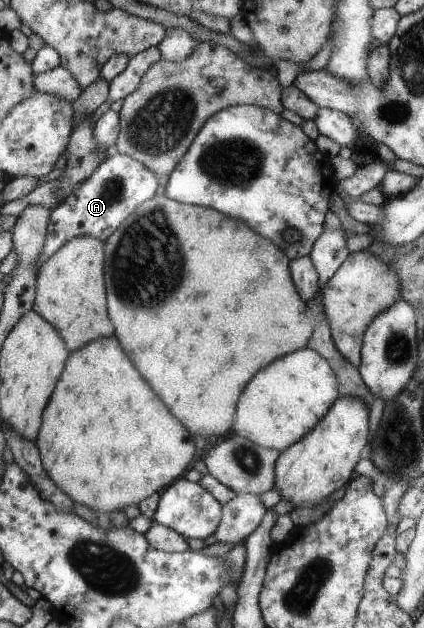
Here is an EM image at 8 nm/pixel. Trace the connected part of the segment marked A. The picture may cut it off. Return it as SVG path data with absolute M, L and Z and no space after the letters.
M111 153L107 159L103 159L101 165L87 177L79 187L75 187L75 193L69 193L55 209L50 210L49 227L47 228L47 239L43 245L43 253L35 261L35 269L47 261L54 253L71 240L71 237L79 235L91 235L99 241L109 238L109 235L117 229L119 223L143 201L155 196L159 187L159 178L151 173L142 162L131 159L131 157Z

